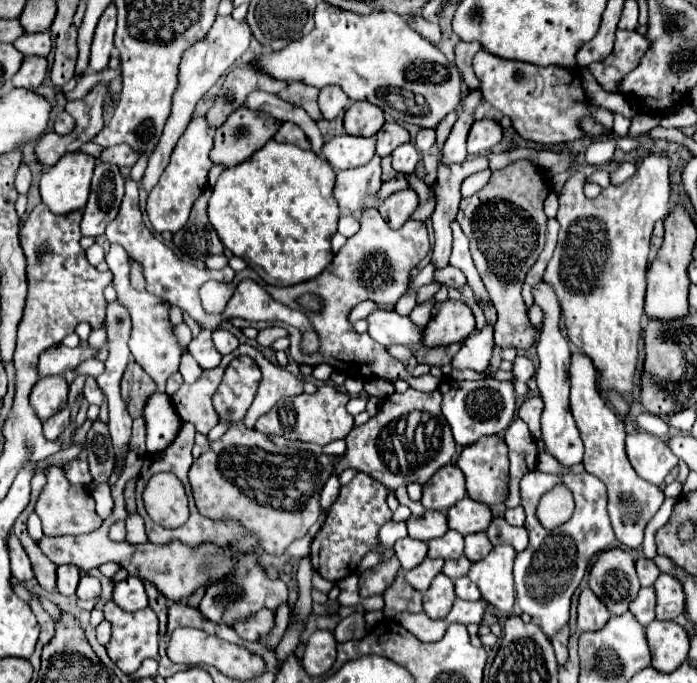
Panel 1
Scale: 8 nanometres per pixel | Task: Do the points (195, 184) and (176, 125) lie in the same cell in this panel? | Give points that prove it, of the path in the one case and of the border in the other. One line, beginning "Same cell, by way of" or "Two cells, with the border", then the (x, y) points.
Two cells, with the border (154, 186), (157, 185), (161, 174), (169, 165), (171, 154), (179, 138), (183, 136), (188, 125), (191, 123), (192, 117), (196, 114)

